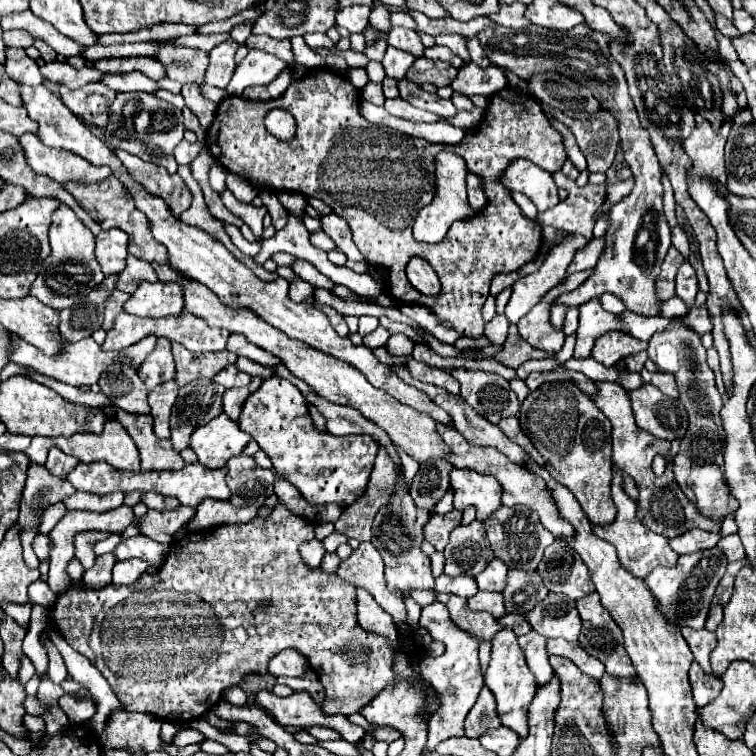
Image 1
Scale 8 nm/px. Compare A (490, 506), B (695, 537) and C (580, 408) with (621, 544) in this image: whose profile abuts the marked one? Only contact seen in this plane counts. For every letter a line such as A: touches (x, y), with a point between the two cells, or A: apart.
A: apart
B: touches (671, 548)
C: touches (613, 503)

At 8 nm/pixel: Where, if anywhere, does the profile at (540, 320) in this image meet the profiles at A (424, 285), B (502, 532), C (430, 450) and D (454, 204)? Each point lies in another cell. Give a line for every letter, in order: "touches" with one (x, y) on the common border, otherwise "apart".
A: apart
B: apart
C: apart
D: apart

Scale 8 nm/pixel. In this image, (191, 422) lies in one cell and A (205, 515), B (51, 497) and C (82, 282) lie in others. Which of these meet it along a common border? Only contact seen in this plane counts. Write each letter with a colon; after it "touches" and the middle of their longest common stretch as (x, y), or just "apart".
A: apart
B: apart
C: apart

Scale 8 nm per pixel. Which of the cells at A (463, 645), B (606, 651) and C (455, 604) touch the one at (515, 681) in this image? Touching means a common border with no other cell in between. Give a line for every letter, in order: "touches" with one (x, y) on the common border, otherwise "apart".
A: touches (483, 678)
B: apart
C: touches (495, 634)

